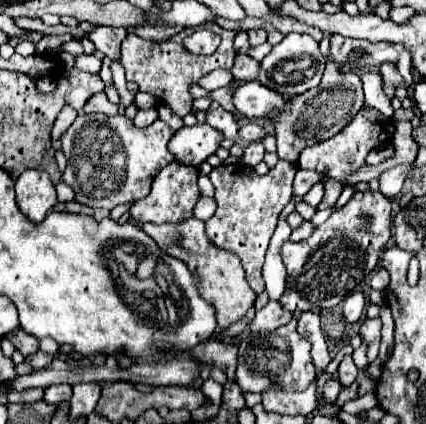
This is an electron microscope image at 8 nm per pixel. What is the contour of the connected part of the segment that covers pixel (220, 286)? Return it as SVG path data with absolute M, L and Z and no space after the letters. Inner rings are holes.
M191 217L189 221L183 221L181 225L155 225L155 223L143 223L143 231L169 255L183 261L189 271L195 271L201 277L201 297L205 301L211 301L217 309L217 325L221 329L231 327L233 323L241 321L245 313L255 305L255 291L245 281L245 271L241 267L241 261L235 253L225 253L223 249L217 249L211 241L207 241L203 221Z

